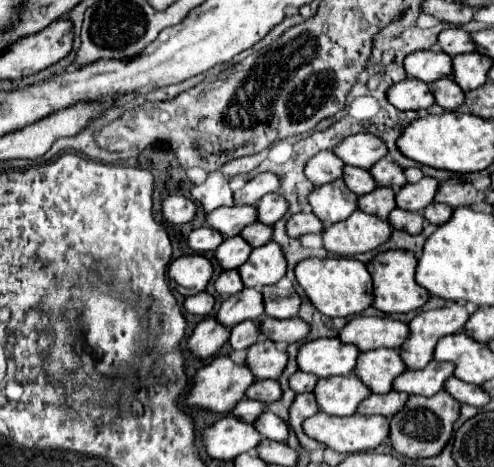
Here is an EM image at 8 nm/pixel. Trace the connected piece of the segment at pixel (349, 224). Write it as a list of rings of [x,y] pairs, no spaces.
[[[356,210],[348,220],[336,222],[330,228],[326,228],[322,232],[322,236],[324,236],[324,248],[326,250],[330,250],[338,256],[356,256],[356,254],[380,248],[384,242],[390,240],[392,232],[394,232],[394,228],[388,224],[388,220],[380,220],[378,216],[368,216],[366,212]]]

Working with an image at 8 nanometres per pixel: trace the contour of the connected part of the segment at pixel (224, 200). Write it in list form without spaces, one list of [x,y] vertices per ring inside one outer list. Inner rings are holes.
[[[214,170],[200,186],[192,186],[192,198],[198,204],[202,204],[206,212],[212,212],[220,206],[234,206],[234,198],[228,182],[230,182],[228,176],[224,176],[220,170]]]

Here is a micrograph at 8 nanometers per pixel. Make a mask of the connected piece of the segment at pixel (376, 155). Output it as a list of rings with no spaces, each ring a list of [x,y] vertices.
[[[362,132],[348,136],[342,144],[334,148],[334,152],[344,160],[344,164],[368,170],[372,168],[372,164],[376,164],[380,158],[388,154],[388,148],[384,148],[384,140],[380,140],[378,136]]]

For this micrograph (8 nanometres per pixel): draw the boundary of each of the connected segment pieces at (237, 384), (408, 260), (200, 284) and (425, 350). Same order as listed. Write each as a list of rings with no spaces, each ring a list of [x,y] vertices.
[[[218,356],[204,368],[200,368],[194,376],[194,386],[186,396],[186,404],[198,410],[212,410],[228,414],[232,412],[234,404],[246,398],[246,388],[250,388],[256,382],[252,372],[248,372],[248,364],[238,364],[230,356]]]
[[[406,250],[380,252],[366,266],[374,280],[374,308],[388,312],[388,314],[402,314],[402,312],[418,310],[428,302],[428,298],[430,298],[428,290],[422,288],[414,280],[414,272],[418,266],[418,258],[414,252],[406,252]]]
[[[188,254],[174,260],[168,268],[170,284],[182,296],[194,296],[206,288],[214,274],[212,262],[202,254]]]
[[[452,304],[438,310],[420,312],[408,326],[410,338],[400,348],[400,356],[408,370],[422,370],[434,358],[434,348],[442,336],[456,334],[464,328],[470,314],[464,306]]]

